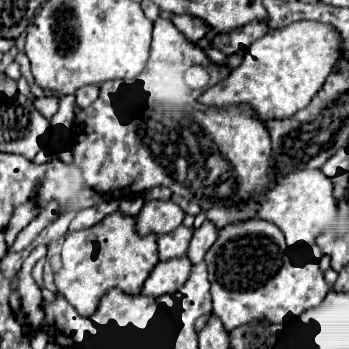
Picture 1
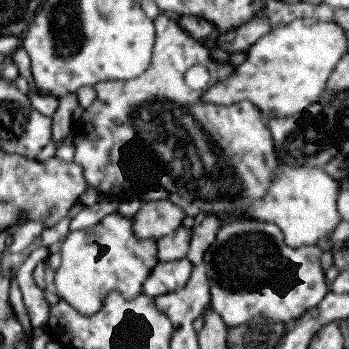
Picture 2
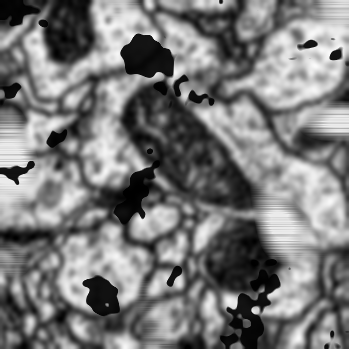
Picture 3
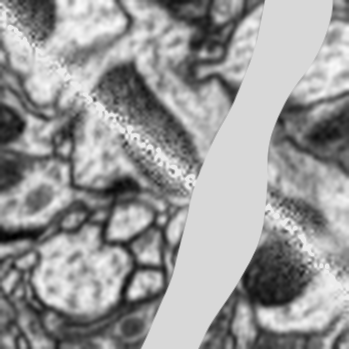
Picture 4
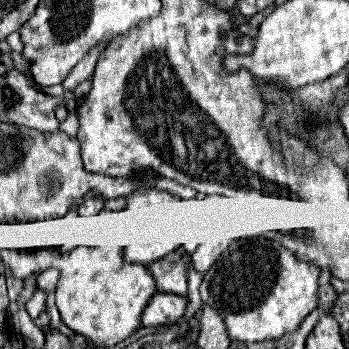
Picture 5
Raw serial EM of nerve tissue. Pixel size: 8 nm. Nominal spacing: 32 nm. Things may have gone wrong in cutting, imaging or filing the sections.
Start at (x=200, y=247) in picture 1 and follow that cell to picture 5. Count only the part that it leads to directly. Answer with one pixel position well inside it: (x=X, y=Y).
(x=208, y=252)

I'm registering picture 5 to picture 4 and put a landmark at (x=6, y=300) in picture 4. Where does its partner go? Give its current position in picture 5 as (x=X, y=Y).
(x=34, y=324)

